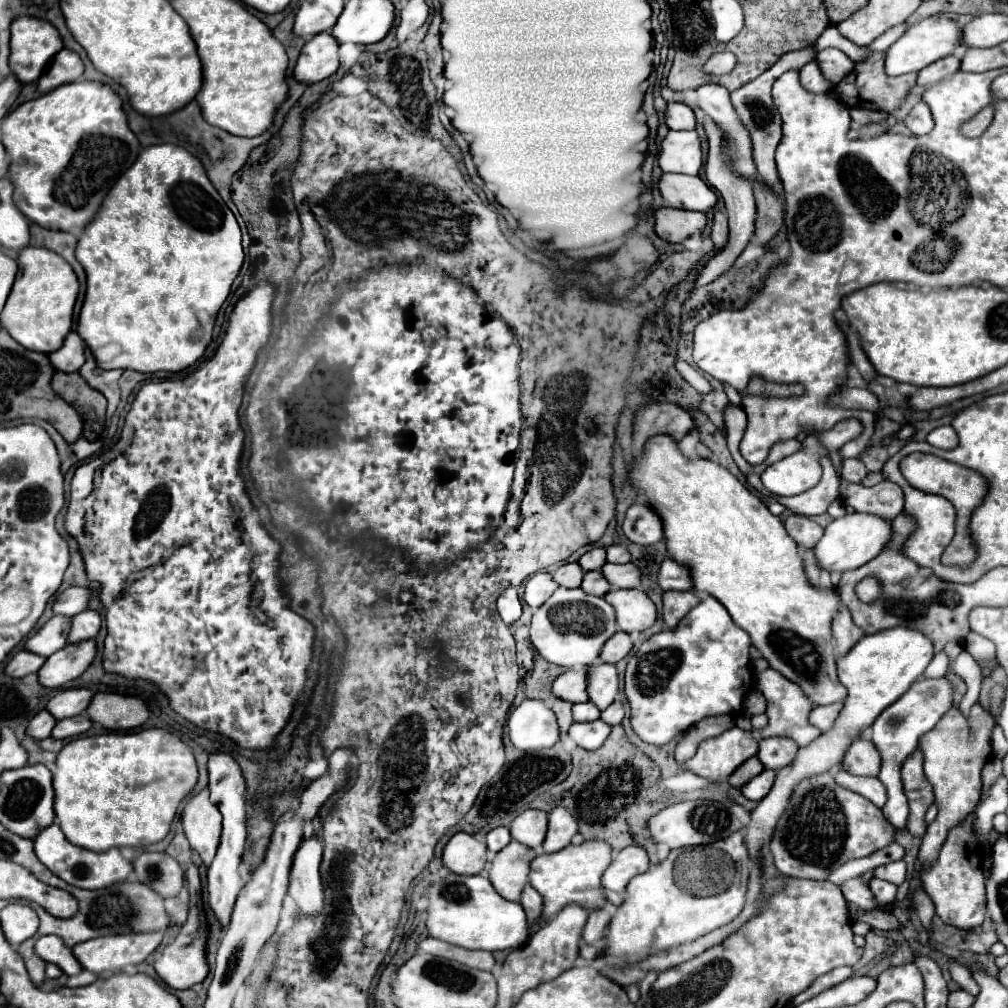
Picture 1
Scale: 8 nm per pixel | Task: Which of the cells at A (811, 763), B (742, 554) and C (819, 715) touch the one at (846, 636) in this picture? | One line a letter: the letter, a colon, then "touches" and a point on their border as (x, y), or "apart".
A: touches (851, 647)
B: touches (831, 631)
C: apart

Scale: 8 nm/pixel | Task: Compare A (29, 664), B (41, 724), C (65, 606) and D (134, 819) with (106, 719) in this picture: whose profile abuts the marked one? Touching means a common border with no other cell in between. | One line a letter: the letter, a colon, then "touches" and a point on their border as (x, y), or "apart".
A: apart
B: apart
C: apart
D: touches (116, 730)

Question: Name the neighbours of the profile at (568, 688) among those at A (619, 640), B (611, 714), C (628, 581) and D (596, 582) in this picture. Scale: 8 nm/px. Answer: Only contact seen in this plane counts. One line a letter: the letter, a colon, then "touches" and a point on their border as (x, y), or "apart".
A: apart
B: apart
C: apart
D: apart

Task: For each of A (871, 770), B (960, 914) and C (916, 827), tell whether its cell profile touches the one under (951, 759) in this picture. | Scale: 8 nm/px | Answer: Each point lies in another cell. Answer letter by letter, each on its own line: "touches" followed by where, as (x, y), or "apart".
A: apart
B: touches (944, 842)
C: touches (926, 776)

